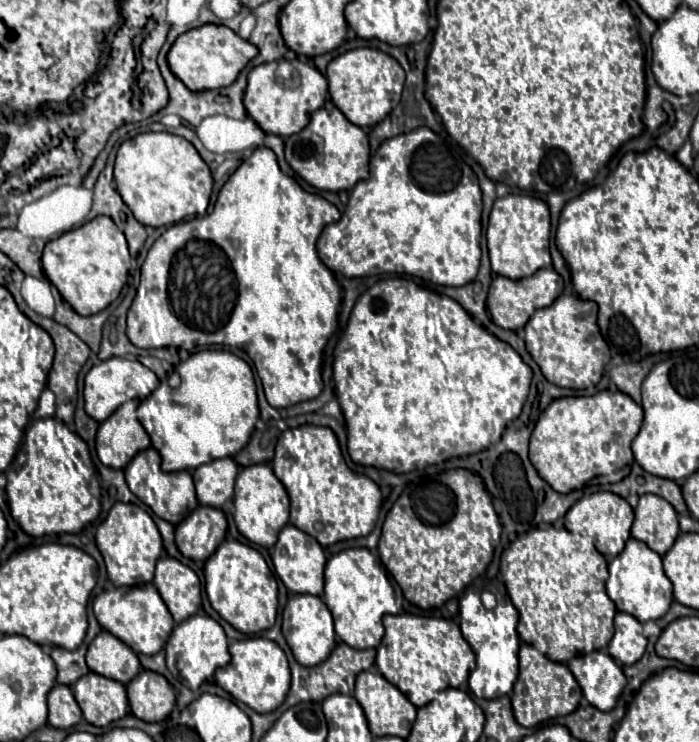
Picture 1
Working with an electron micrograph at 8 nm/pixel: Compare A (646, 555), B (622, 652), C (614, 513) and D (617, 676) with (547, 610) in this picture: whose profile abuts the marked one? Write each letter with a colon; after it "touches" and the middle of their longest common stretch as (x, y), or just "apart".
A: touches (605, 588)
B: touches (613, 632)
C: touches (593, 542)
D: touches (586, 653)

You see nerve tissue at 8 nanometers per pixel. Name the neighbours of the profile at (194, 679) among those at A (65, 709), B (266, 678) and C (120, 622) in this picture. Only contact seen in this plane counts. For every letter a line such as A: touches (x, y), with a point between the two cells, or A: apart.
A: apart
B: touches (225, 664)
C: touches (169, 636)

